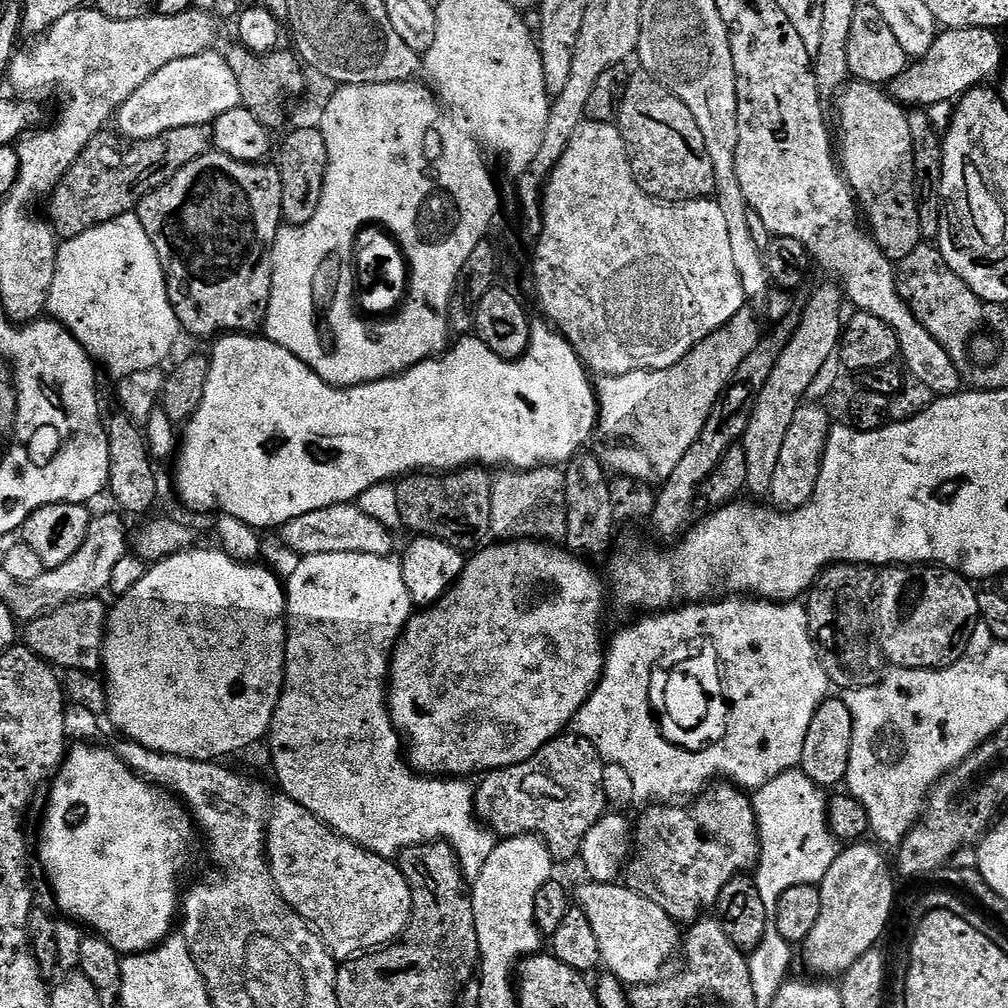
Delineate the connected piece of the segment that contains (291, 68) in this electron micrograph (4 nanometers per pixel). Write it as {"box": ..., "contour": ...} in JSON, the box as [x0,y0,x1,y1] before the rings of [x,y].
{"box":[224,42,305,130],"contour":[[[238,42],[234,49],[224,55],[230,70],[234,70],[234,76],[238,78],[243,107],[249,108],[269,130],[275,130],[287,118],[292,99],[304,92],[305,65],[293,53],[292,57],[290,53],[280,51],[273,50],[267,54],[251,52]]]}

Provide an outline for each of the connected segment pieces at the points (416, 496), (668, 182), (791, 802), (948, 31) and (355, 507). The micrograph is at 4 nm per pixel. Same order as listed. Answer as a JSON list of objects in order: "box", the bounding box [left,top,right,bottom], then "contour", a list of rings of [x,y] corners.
[{"box":[395,466,493,554],"contour":[[[484,466],[458,468],[455,472],[443,474],[409,474],[395,485],[398,494],[398,510],[400,523],[412,534],[433,536],[439,540],[450,542],[450,546],[460,549],[465,554],[472,554],[485,543],[484,539],[492,536],[490,530],[490,494],[492,493],[493,473]]]},{"box":[618,74,716,202],"contour":[[[647,74],[639,75],[633,80],[631,77],[625,83],[618,121],[638,186],[647,196],[654,196],[657,200],[665,202],[711,197],[716,190],[714,162],[710,158],[710,150],[706,150],[706,138],[702,138],[702,130],[698,130],[698,122],[694,122],[694,114],[690,114],[686,102],[682,102],[674,93],[669,92],[659,80]]]},{"box":[751,770,838,914],"contour":[[[803,770],[778,774],[766,786],[755,789],[751,801],[760,834],[760,860],[754,869],[754,883],[766,910],[772,914],[778,898],[790,886],[819,885],[826,878],[826,870],[834,866],[838,855],[838,841],[828,827],[829,797]]]},{"box":[886,28,1004,109],"contour":[[[944,28],[930,45],[923,58],[909,63],[908,69],[886,85],[886,91],[897,104],[905,109],[925,109],[938,102],[956,102],[964,93],[992,82],[1004,64],[1004,44],[991,28]]]},{"box":[279,503,393,558],"contour":[[[359,503],[335,504],[322,510],[310,510],[302,518],[294,518],[279,529],[280,540],[300,558],[330,558],[334,554],[366,554],[367,556],[391,557],[393,533],[385,524],[370,518],[360,509]]]}]

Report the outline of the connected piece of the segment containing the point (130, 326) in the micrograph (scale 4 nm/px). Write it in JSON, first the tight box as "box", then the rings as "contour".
{"box":[47,212,168,378],"contour":[[[127,212],[118,218],[114,218],[105,224],[96,224],[90,230],[86,230],[81,236],[75,236],[63,241],[56,249],[56,269],[54,270],[54,282],[50,286],[48,295],[47,315],[57,322],[88,351],[89,356],[101,369],[104,368],[113,378],[119,378],[126,374],[134,374],[138,370],[150,370],[161,367],[167,358],[168,352],[164,349],[164,312],[166,316],[166,289],[164,287],[164,267],[158,258],[158,250],[154,250],[154,242],[150,242],[150,234],[142,226],[139,215],[136,212]]]}

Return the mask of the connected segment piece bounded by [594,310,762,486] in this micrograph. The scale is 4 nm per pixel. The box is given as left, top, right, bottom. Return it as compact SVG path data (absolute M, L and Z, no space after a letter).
M752 310L734 314L734 318L730 318L730 322L726 326L722 326L714 334L710 334L705 340L698 342L698 346L694 346L694 350L690 350L690 354L686 354L686 358L682 358L682 362L678 362L666 370L631 372L621 376L597 375L594 380L594 387L598 405L598 439L595 441L595 444L597 443L596 448L594 444L594 452L595 455L599 456L601 464L607 466L613 473L619 474L621 477L631 477L635 481L649 486L659 485L667 476L674 474L674 466L678 466L680 459L686 455L686 450L690 450L690 446L694 446L694 442L698 442L698 438L702 434L702 426L706 426L706 418L710 418L710 410L716 405L716 400L722 394L722 390L728 385L730 378L734 378L738 366L742 366L742 362L746 362L746 356L750 354L750 350L754 350L754 346L760 344L762 331L760 332L760 324L756 321L755 315L757 316L757 313Z

